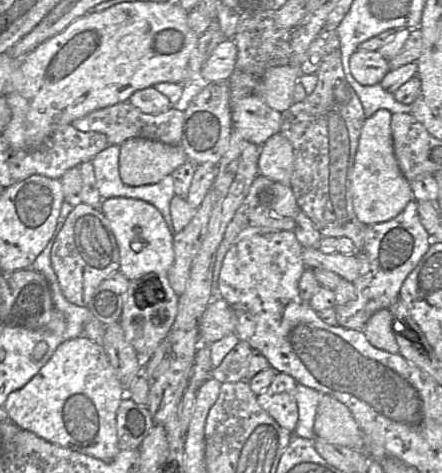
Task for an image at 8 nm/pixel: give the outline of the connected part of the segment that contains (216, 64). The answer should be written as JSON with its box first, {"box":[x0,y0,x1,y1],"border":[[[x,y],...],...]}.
{"box":[199,39,238,83],"border":[[[232,39],[220,42],[202,66],[199,80],[203,83],[227,82],[234,71],[238,49]]]}

